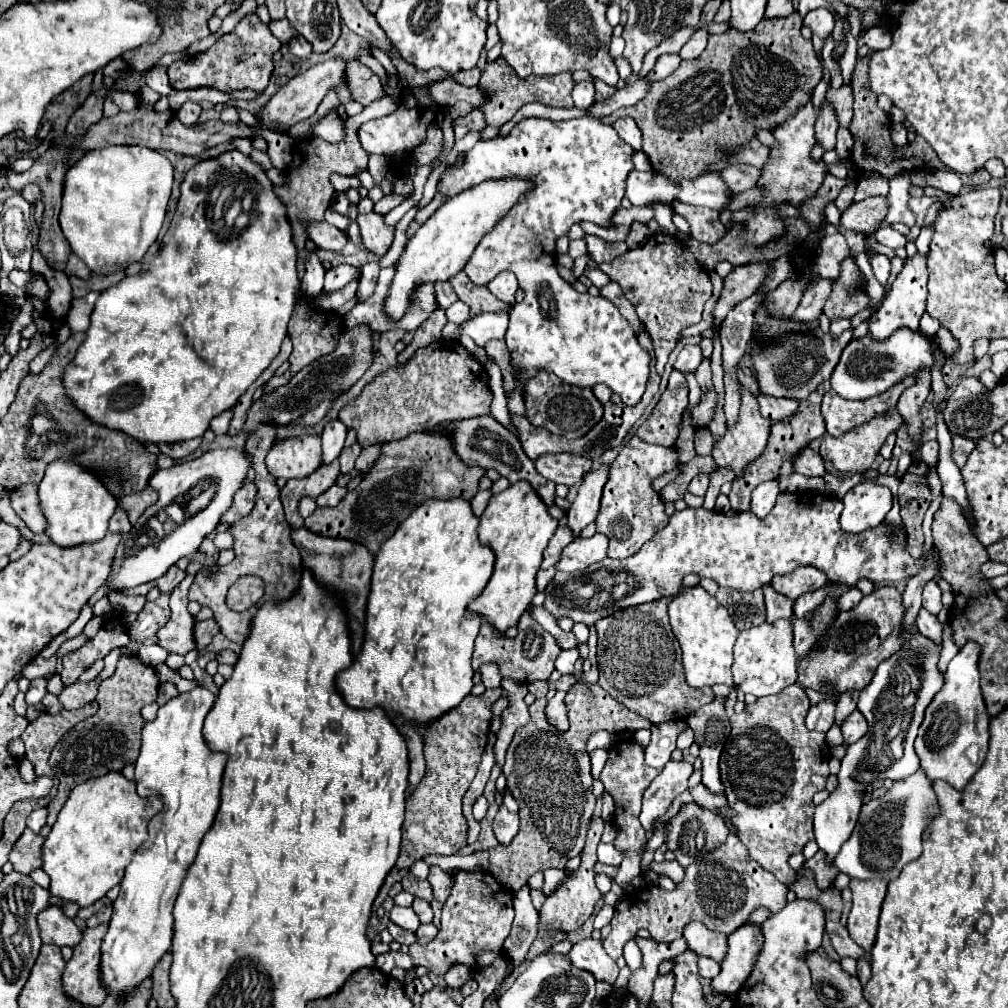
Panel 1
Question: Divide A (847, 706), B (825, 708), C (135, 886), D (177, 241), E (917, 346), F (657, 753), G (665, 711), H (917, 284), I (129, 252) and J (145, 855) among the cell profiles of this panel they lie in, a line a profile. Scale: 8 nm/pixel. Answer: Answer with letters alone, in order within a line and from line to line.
A
B
C J
D
E
F
G
H
I

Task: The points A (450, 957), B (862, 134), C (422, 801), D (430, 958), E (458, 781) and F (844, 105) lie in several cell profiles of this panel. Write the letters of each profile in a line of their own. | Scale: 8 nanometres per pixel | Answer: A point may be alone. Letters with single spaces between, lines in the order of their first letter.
A D
B
C E
F

